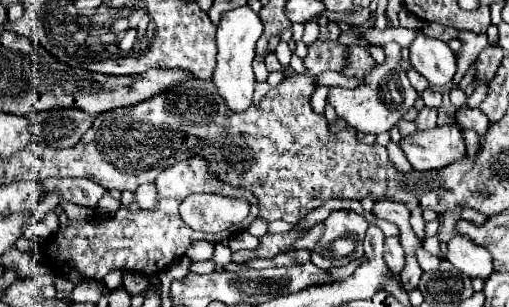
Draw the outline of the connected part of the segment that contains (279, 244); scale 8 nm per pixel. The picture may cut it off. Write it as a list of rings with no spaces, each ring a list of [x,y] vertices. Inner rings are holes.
[[[289,231],[289,233],[267,233],[259,239],[259,245],[257,249],[251,249],[251,251],[237,251],[233,253],[233,261],[237,263],[247,263],[251,259],[257,259],[257,257],[275,257],[277,253],[285,251],[285,249],[291,249],[291,245],[301,239],[306,233],[299,233],[297,231]]]

